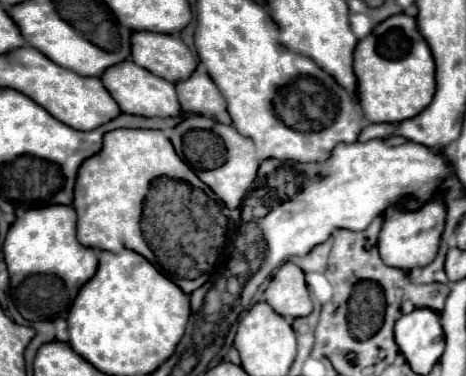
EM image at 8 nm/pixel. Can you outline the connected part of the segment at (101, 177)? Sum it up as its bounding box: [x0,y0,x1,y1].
[72,128,214,262]

